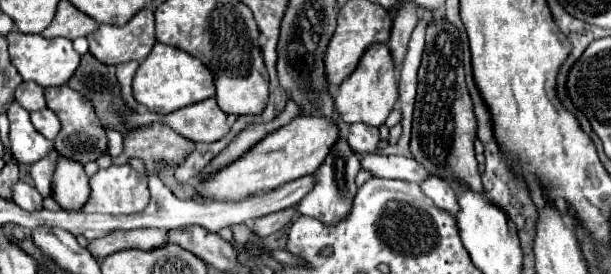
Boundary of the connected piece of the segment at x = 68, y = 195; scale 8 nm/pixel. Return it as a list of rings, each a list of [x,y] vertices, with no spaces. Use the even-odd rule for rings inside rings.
[[[58,155],[54,179],[52,179],[52,199],[64,209],[82,209],[90,195],[88,175],[78,161]]]

